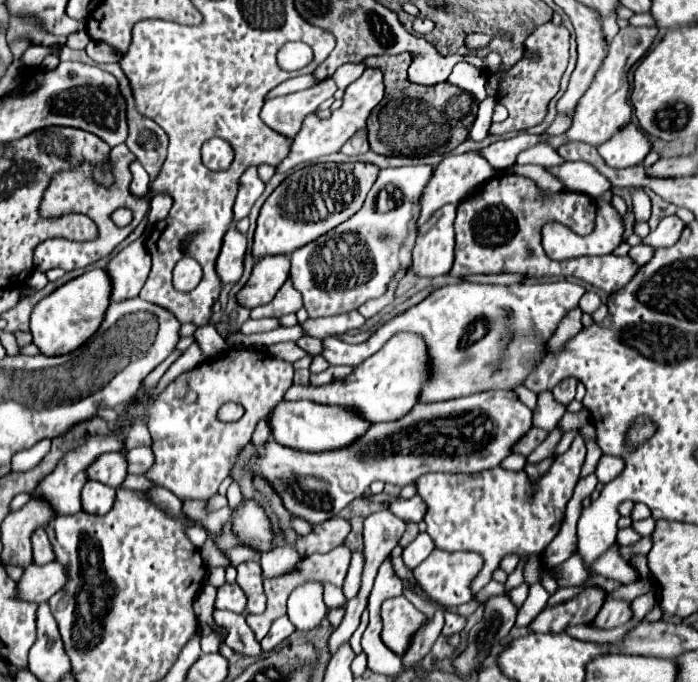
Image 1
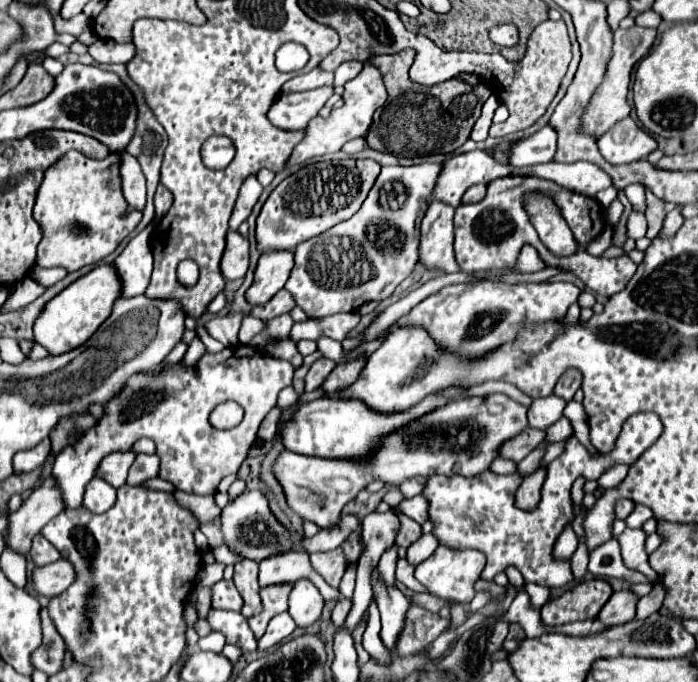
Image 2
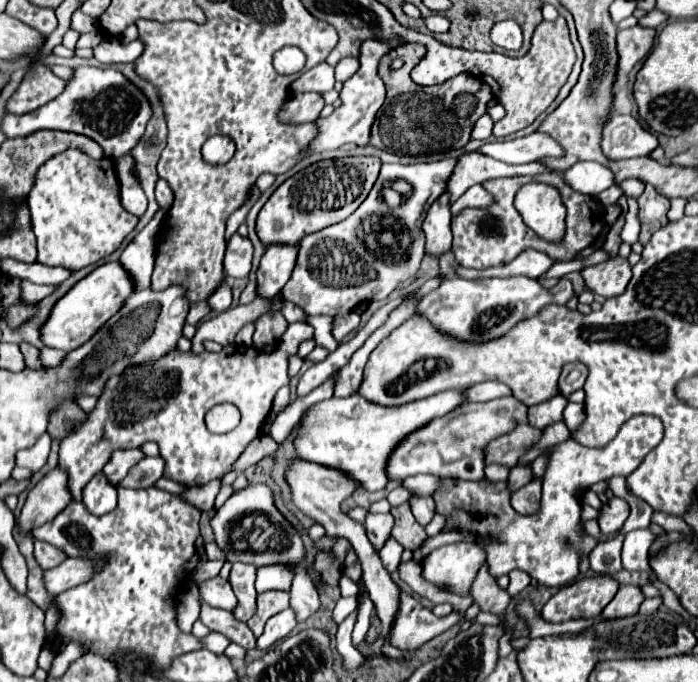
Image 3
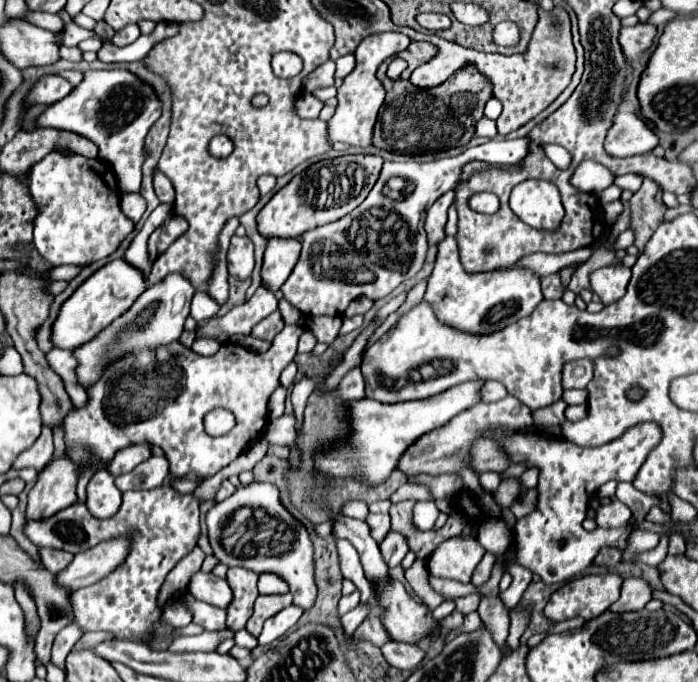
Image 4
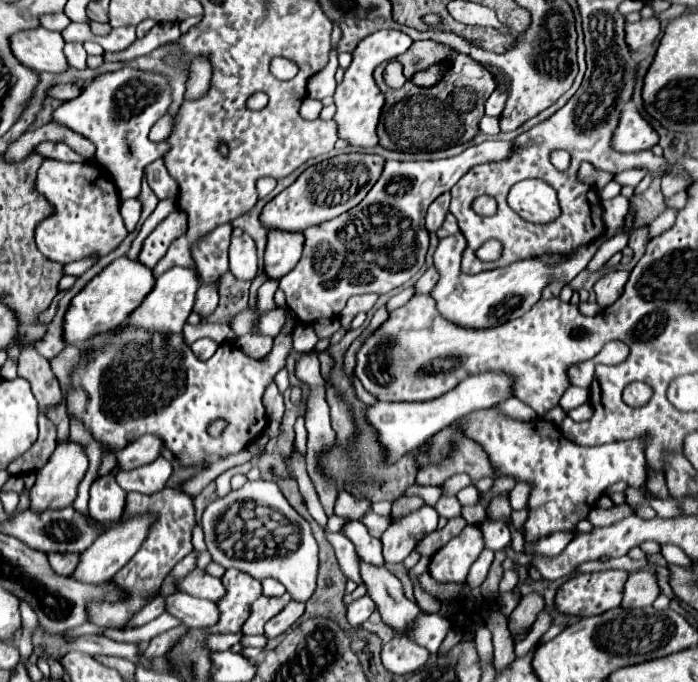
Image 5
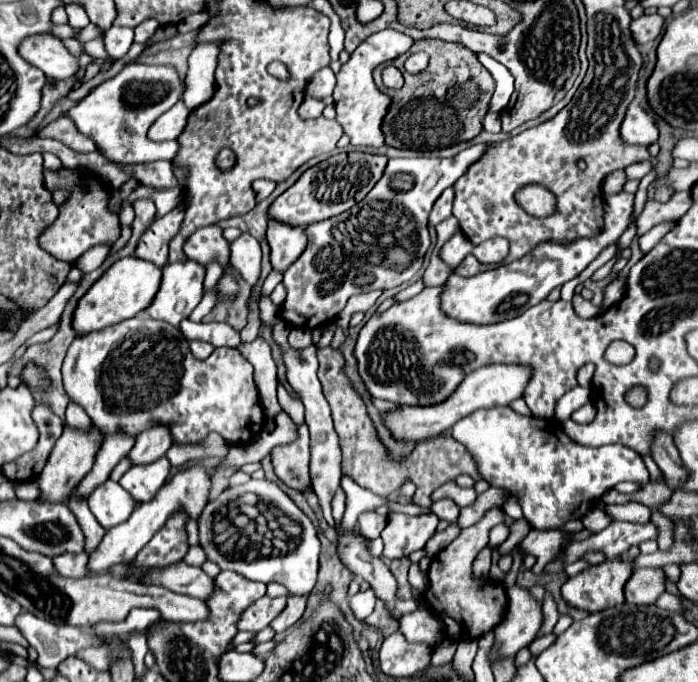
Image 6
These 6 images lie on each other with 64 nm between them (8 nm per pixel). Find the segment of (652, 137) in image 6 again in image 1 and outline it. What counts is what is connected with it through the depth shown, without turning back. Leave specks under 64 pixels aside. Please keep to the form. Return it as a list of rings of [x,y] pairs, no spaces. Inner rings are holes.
[[[628,124],[628,128],[616,132],[616,136],[608,140],[608,144],[602,144],[598,152],[608,166],[630,168],[646,158],[646,154],[650,152],[650,142],[634,124]]]

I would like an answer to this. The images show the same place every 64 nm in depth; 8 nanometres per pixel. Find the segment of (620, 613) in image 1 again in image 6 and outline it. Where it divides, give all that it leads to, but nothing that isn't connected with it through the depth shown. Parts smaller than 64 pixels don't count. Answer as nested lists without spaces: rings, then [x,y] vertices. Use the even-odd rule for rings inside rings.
[[[640,568],[626,582],[626,602],[644,606],[664,592],[664,572],[660,568]]]

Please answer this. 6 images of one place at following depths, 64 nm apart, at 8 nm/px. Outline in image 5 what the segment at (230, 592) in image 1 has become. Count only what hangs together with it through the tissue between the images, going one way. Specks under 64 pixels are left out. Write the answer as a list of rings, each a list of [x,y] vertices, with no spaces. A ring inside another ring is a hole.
[[[200,568],[190,572],[184,580],[180,580],[178,590],[188,592],[190,596],[196,596],[196,598],[206,598],[214,604],[218,604],[226,596],[226,588],[224,588],[222,580],[210,576],[208,572],[204,572]]]

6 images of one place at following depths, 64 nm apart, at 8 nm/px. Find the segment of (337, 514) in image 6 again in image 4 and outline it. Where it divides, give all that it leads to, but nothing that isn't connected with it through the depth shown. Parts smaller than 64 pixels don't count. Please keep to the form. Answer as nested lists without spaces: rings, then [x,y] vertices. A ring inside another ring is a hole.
[[[352,500],[352,502],[346,502],[346,506],[342,508],[342,515],[359,520],[365,520],[368,513],[369,507],[366,506],[366,502],[362,502],[362,500]]]

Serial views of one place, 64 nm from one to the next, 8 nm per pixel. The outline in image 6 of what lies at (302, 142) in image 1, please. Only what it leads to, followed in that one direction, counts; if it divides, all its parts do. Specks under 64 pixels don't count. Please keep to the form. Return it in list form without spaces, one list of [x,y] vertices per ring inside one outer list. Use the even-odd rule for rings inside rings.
[[[392,28],[380,30],[372,36],[368,36],[352,54],[346,64],[342,64],[342,70],[336,74],[336,88],[334,88],[334,106],[336,106],[336,120],[344,128],[344,134],[350,138],[352,146],[382,146],[384,134],[380,130],[384,112],[388,108],[388,96],[380,92],[374,86],[372,70],[388,60],[394,60],[396,56],[410,50],[414,40],[402,32],[396,32]]]

